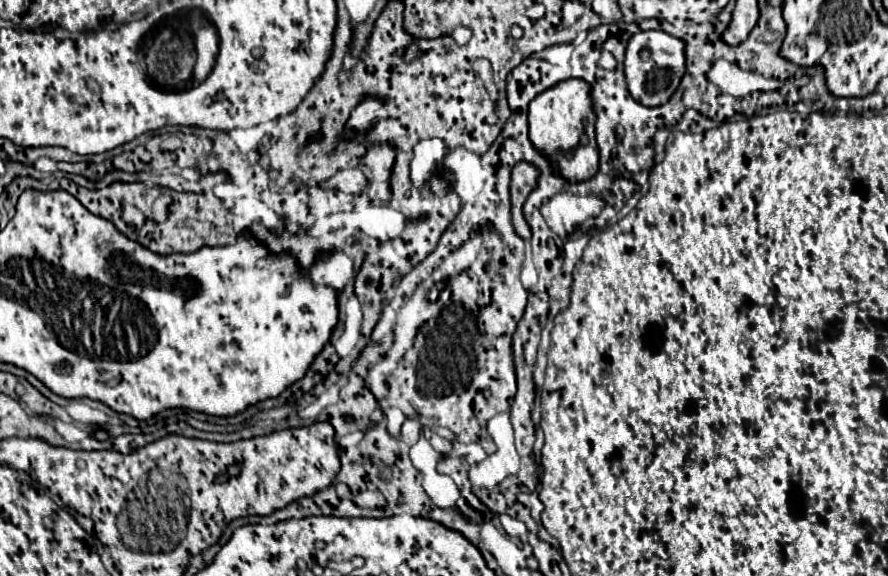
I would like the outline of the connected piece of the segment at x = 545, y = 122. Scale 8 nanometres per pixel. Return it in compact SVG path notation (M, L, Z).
M567 79L567 81L561 81L549 89L545 89L541 95L537 95L531 103L529 103L529 139L531 143L535 145L535 149L539 149L543 155L547 155L555 165L557 165L557 171L569 179L569 181L585 181L589 177L593 177L597 171L599 171L599 149L597 149L597 143L595 143L595 115L593 115L593 97L589 95L589 83L585 83L583 79Z

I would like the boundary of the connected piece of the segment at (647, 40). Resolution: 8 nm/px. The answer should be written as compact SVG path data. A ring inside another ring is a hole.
M641 31L629 39L625 53L625 79L635 101L657 107L669 101L685 75L685 41L665 31Z

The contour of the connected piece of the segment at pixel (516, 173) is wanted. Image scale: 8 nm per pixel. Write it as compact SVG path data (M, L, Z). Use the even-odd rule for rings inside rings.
M517 163L511 173L511 221L521 239L531 239L531 229L523 217L523 203L533 189L537 189L539 171L531 163Z

